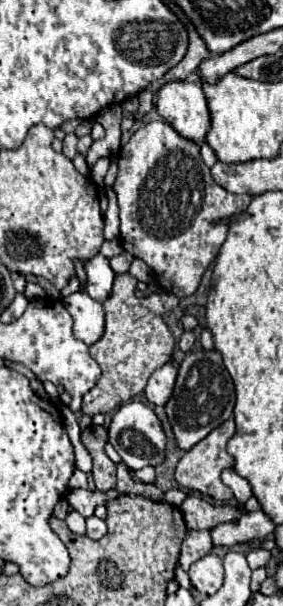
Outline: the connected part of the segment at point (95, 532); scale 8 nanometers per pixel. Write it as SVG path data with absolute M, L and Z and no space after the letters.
M93 515L93 517L89 517L89 519L87 519L87 533L85 533L85 535L87 535L87 537L91 537L93 541L103 539L103 537L107 535L107 525L105 525L105 521L97 519L95 515Z

